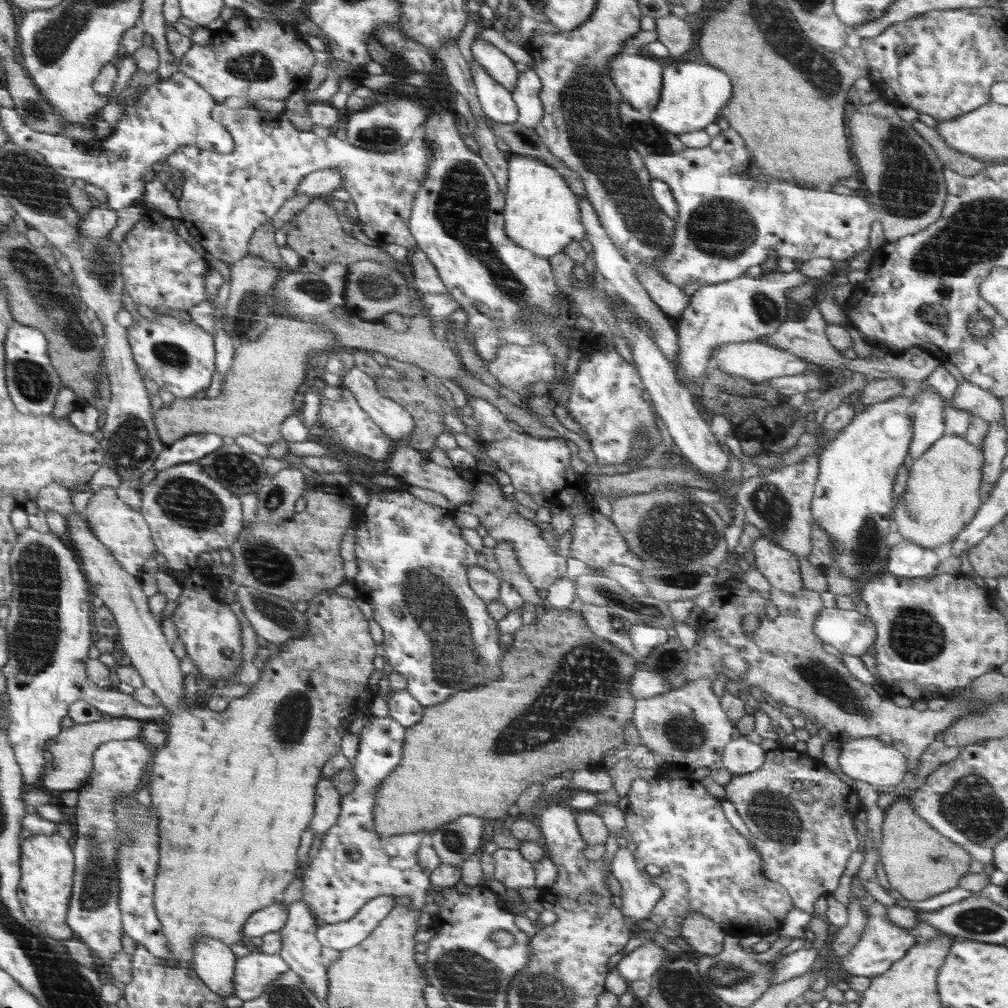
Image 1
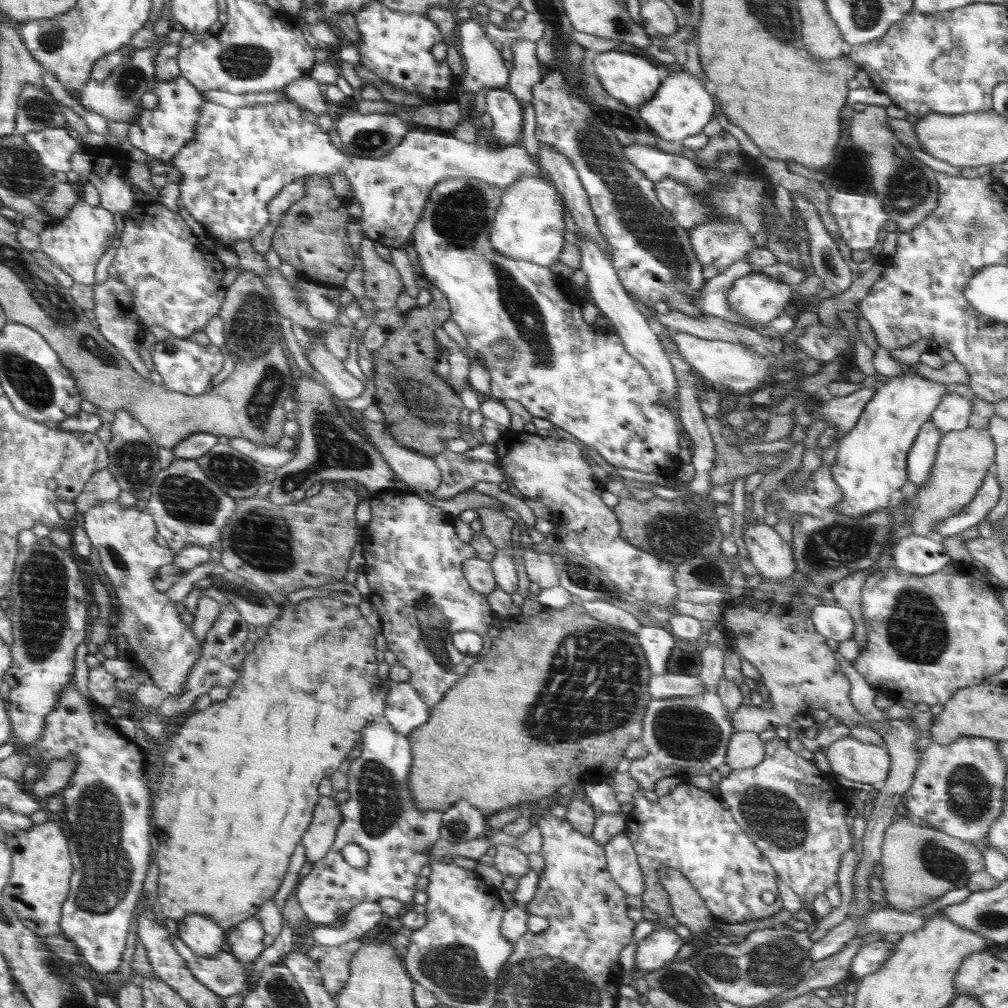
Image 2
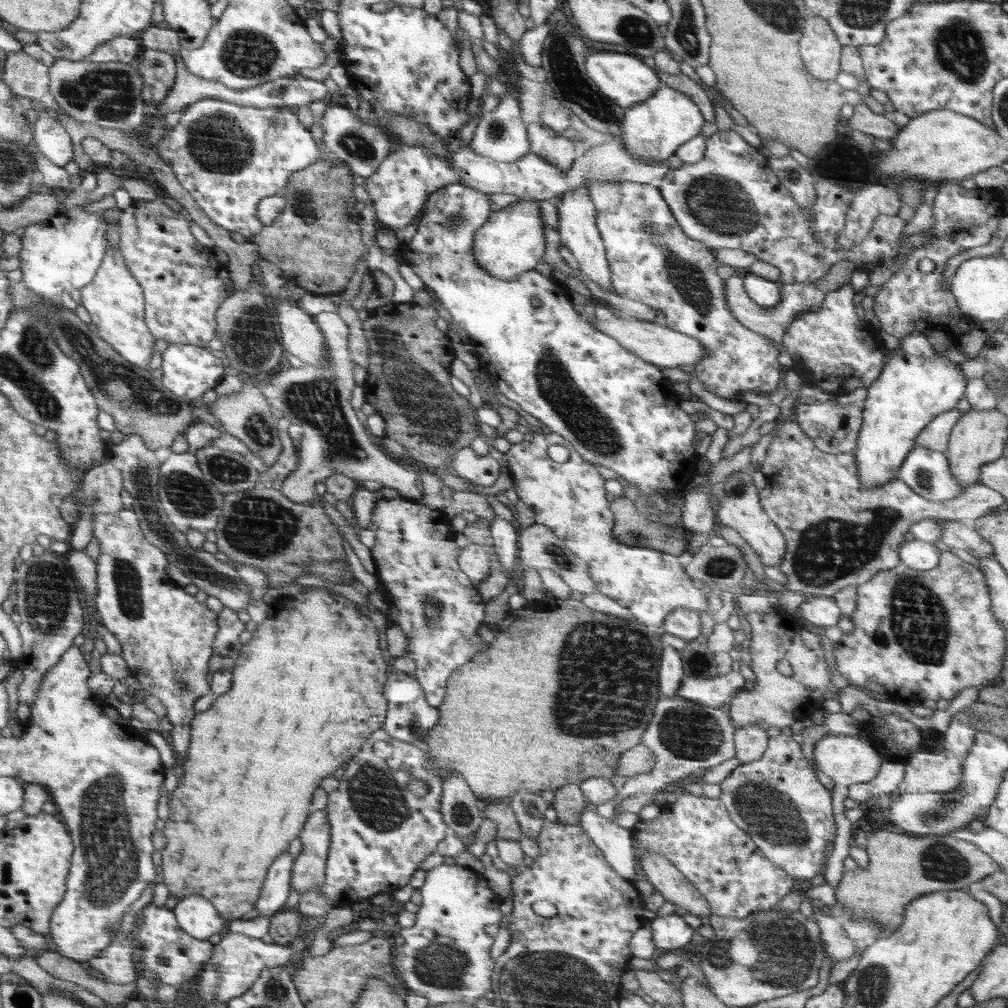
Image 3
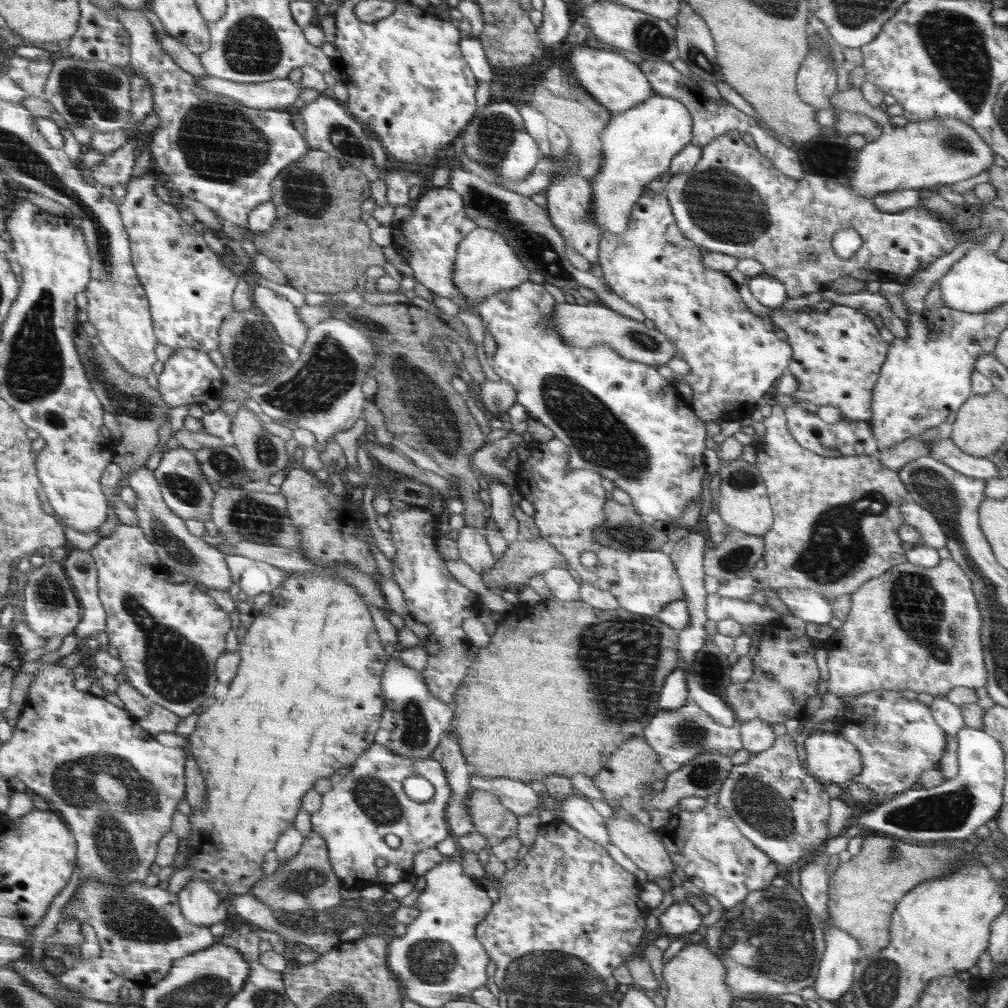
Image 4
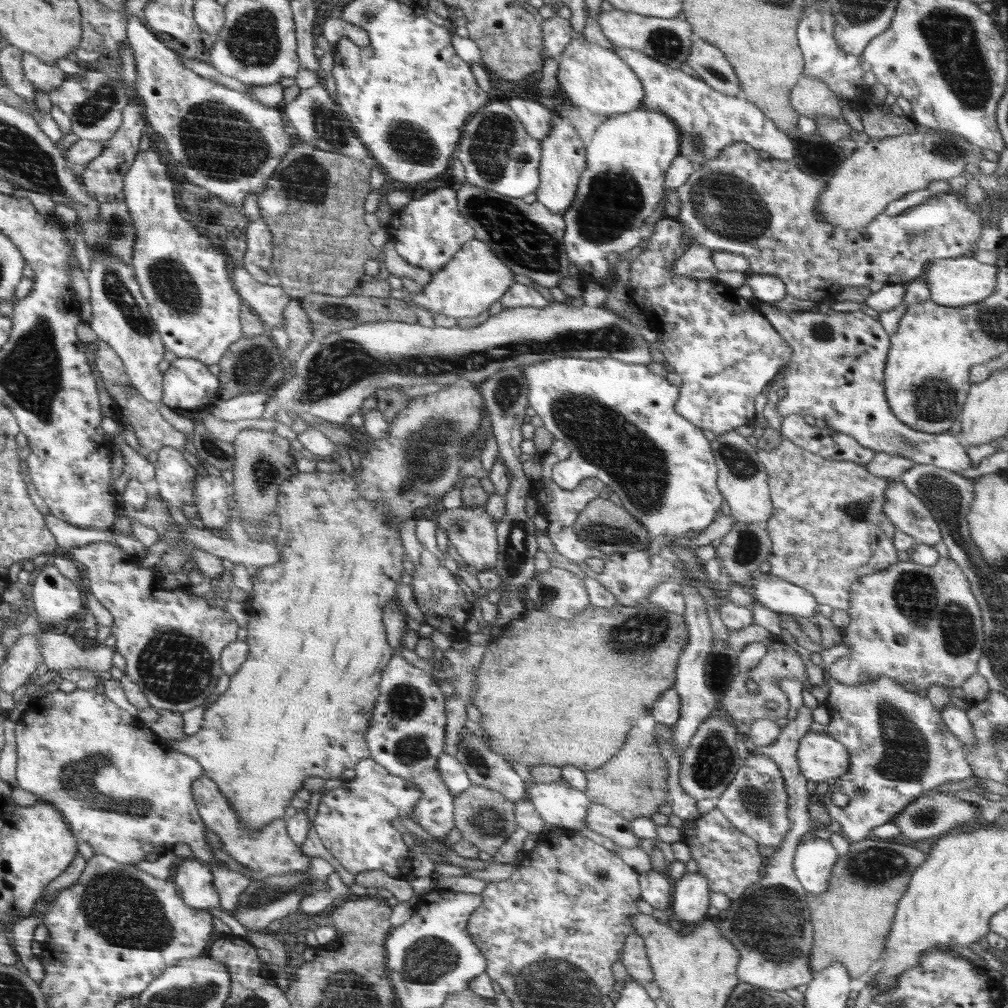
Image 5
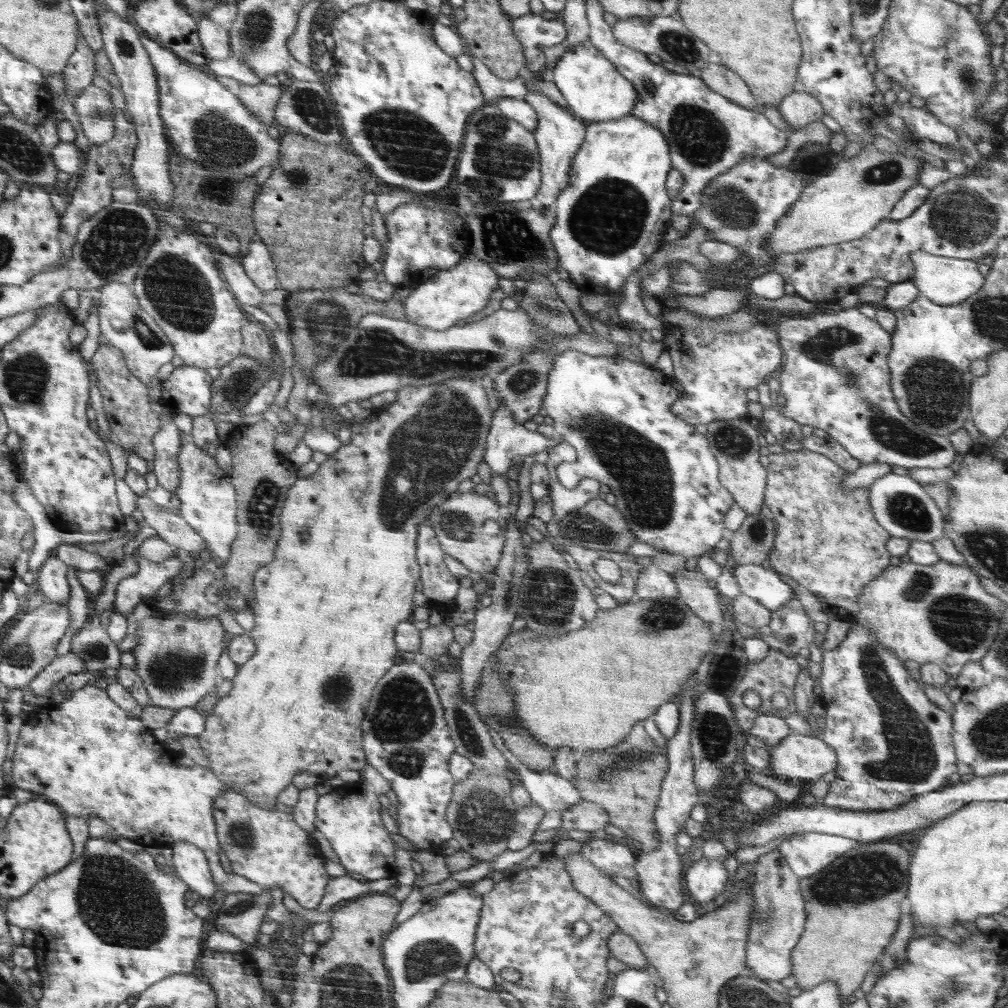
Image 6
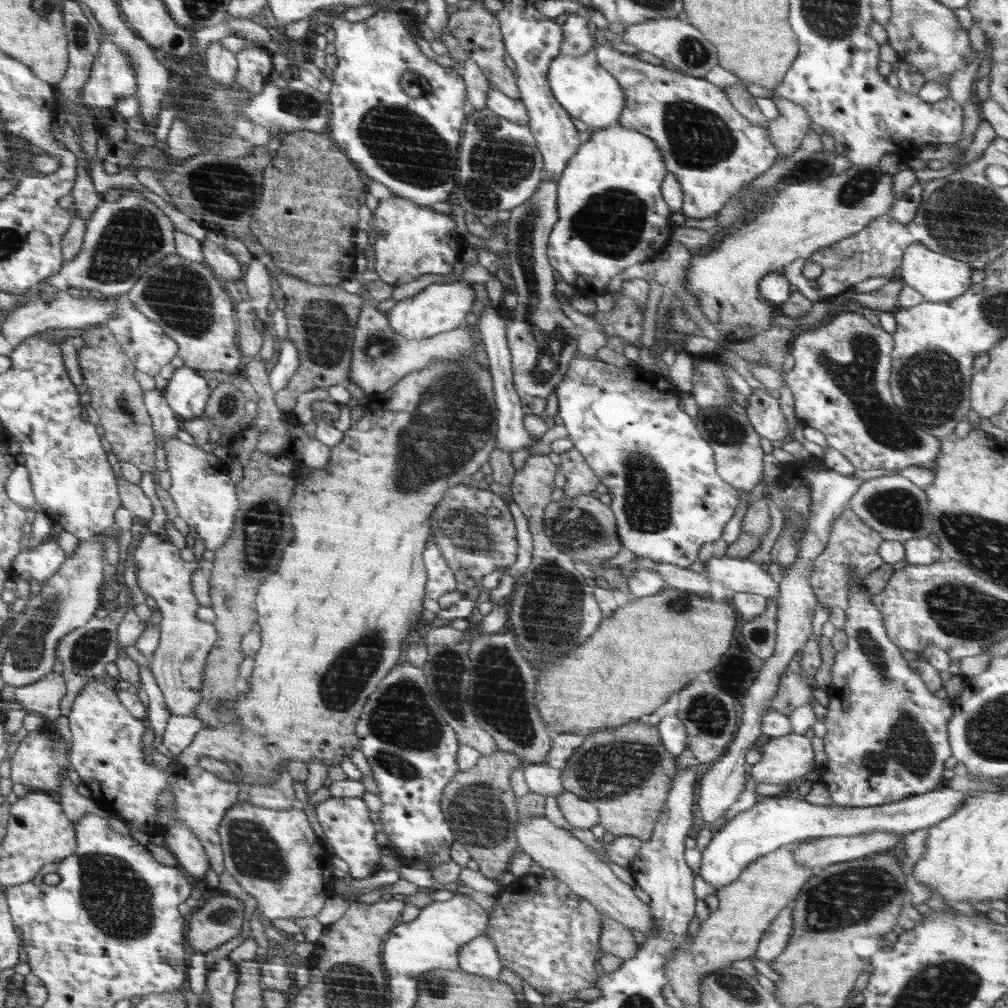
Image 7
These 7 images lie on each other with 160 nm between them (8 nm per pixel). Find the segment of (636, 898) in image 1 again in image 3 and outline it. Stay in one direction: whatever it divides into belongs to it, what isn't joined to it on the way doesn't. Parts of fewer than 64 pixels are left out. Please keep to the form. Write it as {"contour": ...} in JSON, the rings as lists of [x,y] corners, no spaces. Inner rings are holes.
{"contour":[[[592,806],[580,814],[580,827],[602,852],[608,866],[620,874],[620,878],[624,878],[628,884],[637,882],[630,829],[621,828],[602,818]]]}

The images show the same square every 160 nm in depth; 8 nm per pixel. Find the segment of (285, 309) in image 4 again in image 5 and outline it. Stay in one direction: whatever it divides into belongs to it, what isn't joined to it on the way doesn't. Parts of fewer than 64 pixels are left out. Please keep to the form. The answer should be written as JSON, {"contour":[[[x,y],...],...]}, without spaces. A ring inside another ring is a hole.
{"contour":[[[239,264],[232,269],[232,282],[235,282],[235,289],[242,295],[244,302],[250,304],[266,324],[268,331],[283,328],[283,310],[292,298],[281,285],[259,283]]]}

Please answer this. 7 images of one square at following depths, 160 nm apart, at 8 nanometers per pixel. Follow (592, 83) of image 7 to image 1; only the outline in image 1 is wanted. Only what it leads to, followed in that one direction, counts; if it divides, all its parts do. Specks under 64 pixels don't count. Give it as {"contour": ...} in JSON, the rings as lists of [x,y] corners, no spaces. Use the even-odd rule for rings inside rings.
{"contour":[[[622,52],[616,56],[616,60],[612,58],[612,62],[608,62],[608,68],[611,70],[611,78],[616,78],[615,85],[620,86],[620,94],[624,94],[624,102],[628,102],[638,109],[646,106],[648,110],[659,104],[663,80],[662,68],[657,60],[652,60],[652,57],[641,55],[638,52],[635,54]]]}

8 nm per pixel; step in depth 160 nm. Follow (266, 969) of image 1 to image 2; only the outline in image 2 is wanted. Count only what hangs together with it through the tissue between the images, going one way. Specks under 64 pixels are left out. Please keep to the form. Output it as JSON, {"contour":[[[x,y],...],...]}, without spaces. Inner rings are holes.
{"contour":[[[170,936],[172,946],[179,952],[180,957],[186,961],[188,970],[204,986],[222,997],[233,994],[248,994],[246,978],[250,978],[254,962],[242,965],[236,956],[228,952],[220,952],[216,958],[200,958],[194,954],[190,947],[178,936]]]}

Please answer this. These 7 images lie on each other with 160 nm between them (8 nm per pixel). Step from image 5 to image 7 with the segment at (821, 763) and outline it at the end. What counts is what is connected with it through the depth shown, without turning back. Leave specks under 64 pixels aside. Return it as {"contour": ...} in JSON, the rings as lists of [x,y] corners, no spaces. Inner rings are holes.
{"contour":[[[790,733],[772,737],[761,745],[761,759],[745,773],[756,784],[785,784],[814,768],[814,751],[808,735]]]}

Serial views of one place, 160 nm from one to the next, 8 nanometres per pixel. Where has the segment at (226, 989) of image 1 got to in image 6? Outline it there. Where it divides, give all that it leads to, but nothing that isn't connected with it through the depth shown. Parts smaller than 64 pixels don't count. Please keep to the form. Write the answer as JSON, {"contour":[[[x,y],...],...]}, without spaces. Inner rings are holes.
{"contour":[[[176,842],[171,846],[174,851],[173,865],[170,868],[188,886],[188,890],[197,893],[200,900],[210,900],[216,892],[216,882],[212,882],[213,874],[210,874],[207,856],[200,848],[196,848],[190,842]]]}

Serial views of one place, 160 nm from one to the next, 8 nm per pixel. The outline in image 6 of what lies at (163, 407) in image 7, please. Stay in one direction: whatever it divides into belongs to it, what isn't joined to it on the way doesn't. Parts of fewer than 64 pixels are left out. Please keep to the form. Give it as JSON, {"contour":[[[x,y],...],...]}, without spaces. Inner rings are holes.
{"contour":[[[166,412],[158,416],[162,426],[156,437],[155,443],[155,460],[154,474],[158,479],[158,486],[175,492],[180,486],[182,477],[182,468],[179,466],[179,450],[181,447],[180,430],[173,422],[173,412]]]}

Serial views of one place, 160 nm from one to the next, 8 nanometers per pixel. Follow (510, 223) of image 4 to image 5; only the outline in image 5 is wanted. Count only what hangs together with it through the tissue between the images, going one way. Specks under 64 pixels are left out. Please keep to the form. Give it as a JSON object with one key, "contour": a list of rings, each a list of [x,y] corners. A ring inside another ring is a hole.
{"contour":[[[466,181],[458,193],[458,210],[474,229],[475,238],[486,242],[511,271],[549,288],[558,286],[562,278],[570,277],[569,260],[564,248],[565,220],[560,213],[553,213],[542,203],[528,204],[520,198],[506,197],[497,192],[476,188]]]}

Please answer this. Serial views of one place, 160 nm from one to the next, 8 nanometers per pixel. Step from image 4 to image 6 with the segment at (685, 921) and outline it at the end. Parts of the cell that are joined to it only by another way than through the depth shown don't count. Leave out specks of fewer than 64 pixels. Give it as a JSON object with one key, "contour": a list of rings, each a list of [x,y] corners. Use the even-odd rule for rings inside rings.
{"contour":[[[702,858],[698,862],[690,863],[686,880],[686,890],[692,896],[693,902],[699,904],[715,900],[724,892],[728,881],[728,870],[725,860],[711,860]]]}

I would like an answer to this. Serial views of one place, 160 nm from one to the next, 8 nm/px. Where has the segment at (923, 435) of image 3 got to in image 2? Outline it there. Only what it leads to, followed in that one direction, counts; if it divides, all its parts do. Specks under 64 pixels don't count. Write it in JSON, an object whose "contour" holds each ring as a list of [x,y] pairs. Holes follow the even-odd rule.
{"contour":[[[953,390],[940,399],[940,405],[931,415],[932,422],[939,428],[941,435],[955,430],[964,430],[972,414],[972,397],[959,396]]]}

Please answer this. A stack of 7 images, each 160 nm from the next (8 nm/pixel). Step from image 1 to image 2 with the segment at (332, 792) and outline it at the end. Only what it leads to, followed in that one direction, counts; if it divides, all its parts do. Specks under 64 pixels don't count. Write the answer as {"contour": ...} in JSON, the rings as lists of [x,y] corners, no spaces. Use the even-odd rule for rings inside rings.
{"contour":[[[319,795],[315,820],[304,834],[302,845],[306,849],[306,860],[312,866],[322,861],[335,843],[335,835],[343,823],[343,814],[337,801],[330,796]]]}

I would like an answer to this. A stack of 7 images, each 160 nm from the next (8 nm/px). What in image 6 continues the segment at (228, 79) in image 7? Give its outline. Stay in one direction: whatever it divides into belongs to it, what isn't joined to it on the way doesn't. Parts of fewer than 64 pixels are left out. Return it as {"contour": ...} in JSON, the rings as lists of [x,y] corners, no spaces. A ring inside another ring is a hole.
{"contour":[[[200,15],[197,18],[199,41],[203,43],[206,57],[210,60],[223,61],[232,56],[228,28],[211,21],[208,15]]]}

